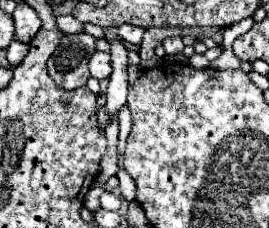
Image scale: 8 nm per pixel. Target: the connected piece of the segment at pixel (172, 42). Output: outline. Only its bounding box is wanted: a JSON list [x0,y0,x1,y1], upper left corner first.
[163,37,183,55]

